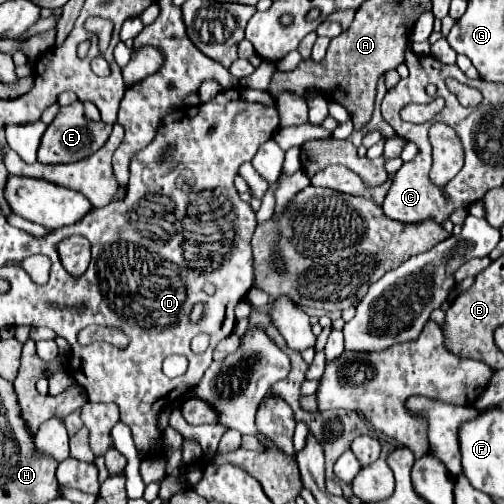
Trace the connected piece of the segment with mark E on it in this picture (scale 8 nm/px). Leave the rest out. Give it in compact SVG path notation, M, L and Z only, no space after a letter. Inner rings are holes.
M75 101L67 107L61 107L57 113L57 119L53 119L53 123L49 123L47 131L41 137L37 161L53 165L53 163L73 163L73 161L85 159L103 147L103 143L109 139L109 133L111 133L111 125L105 125L103 121L99 121L99 123L87 121L83 115L83 103Z

